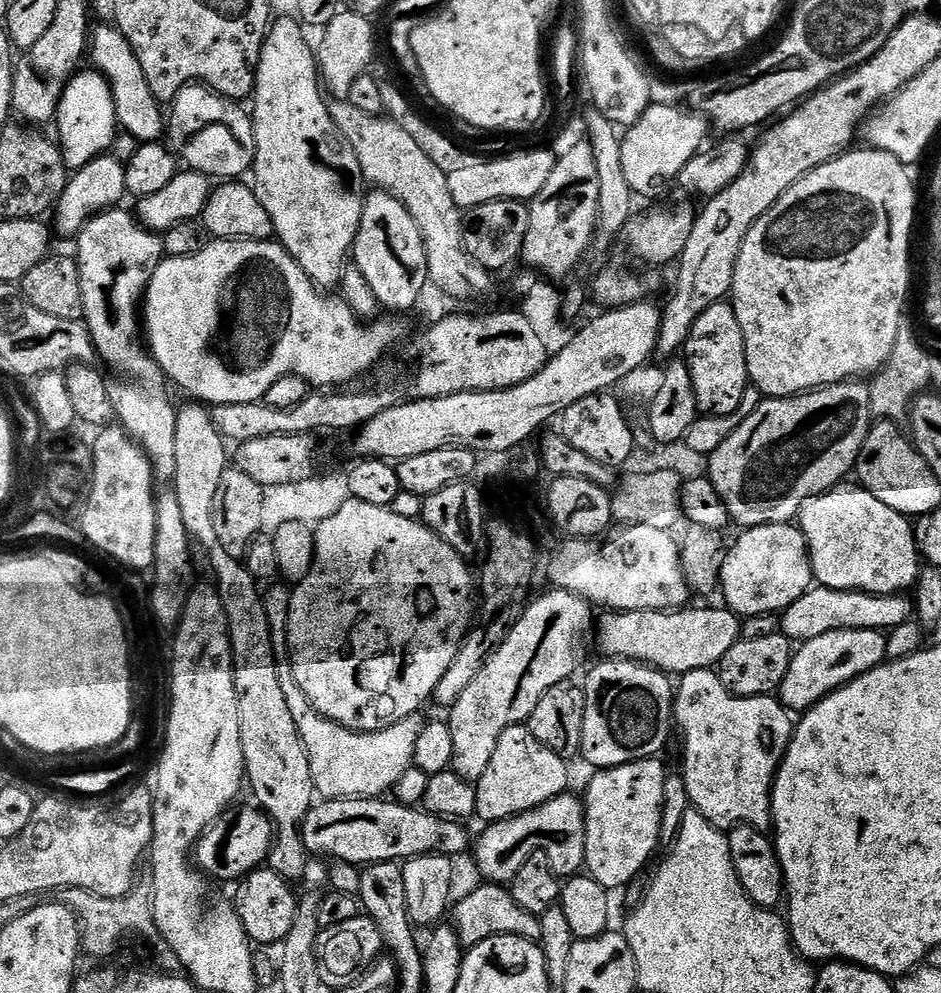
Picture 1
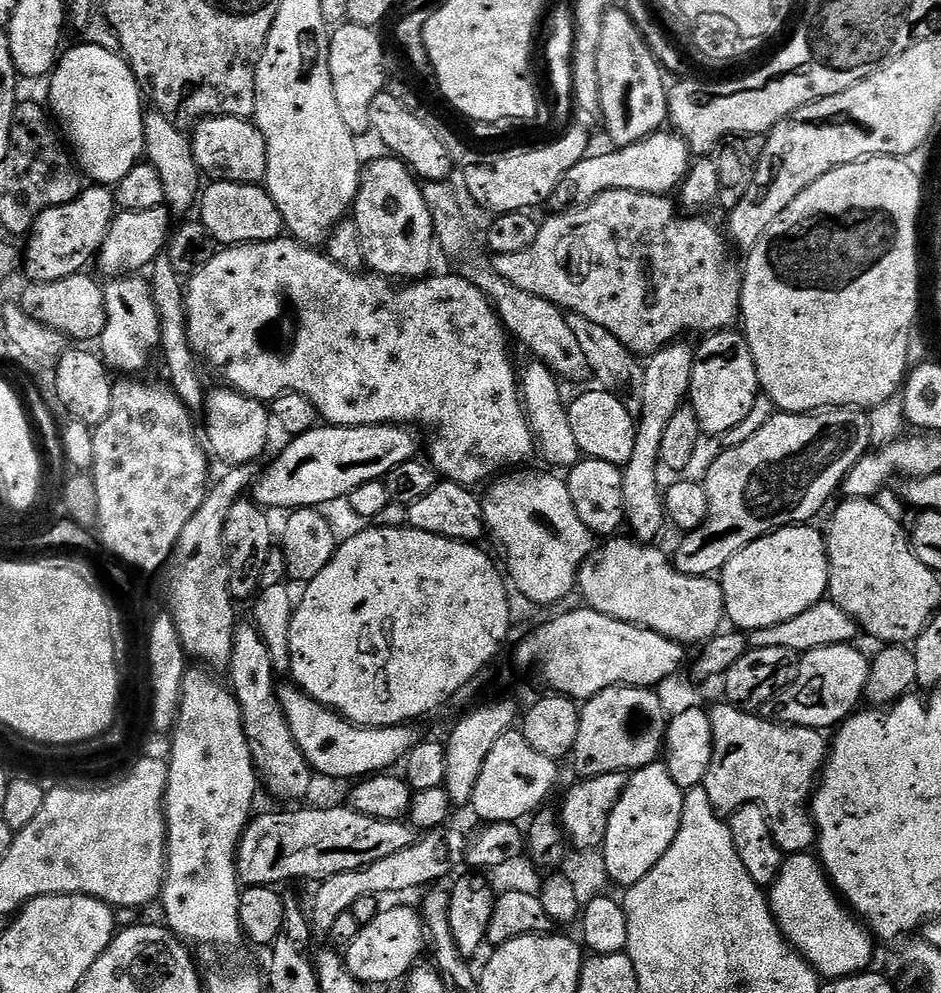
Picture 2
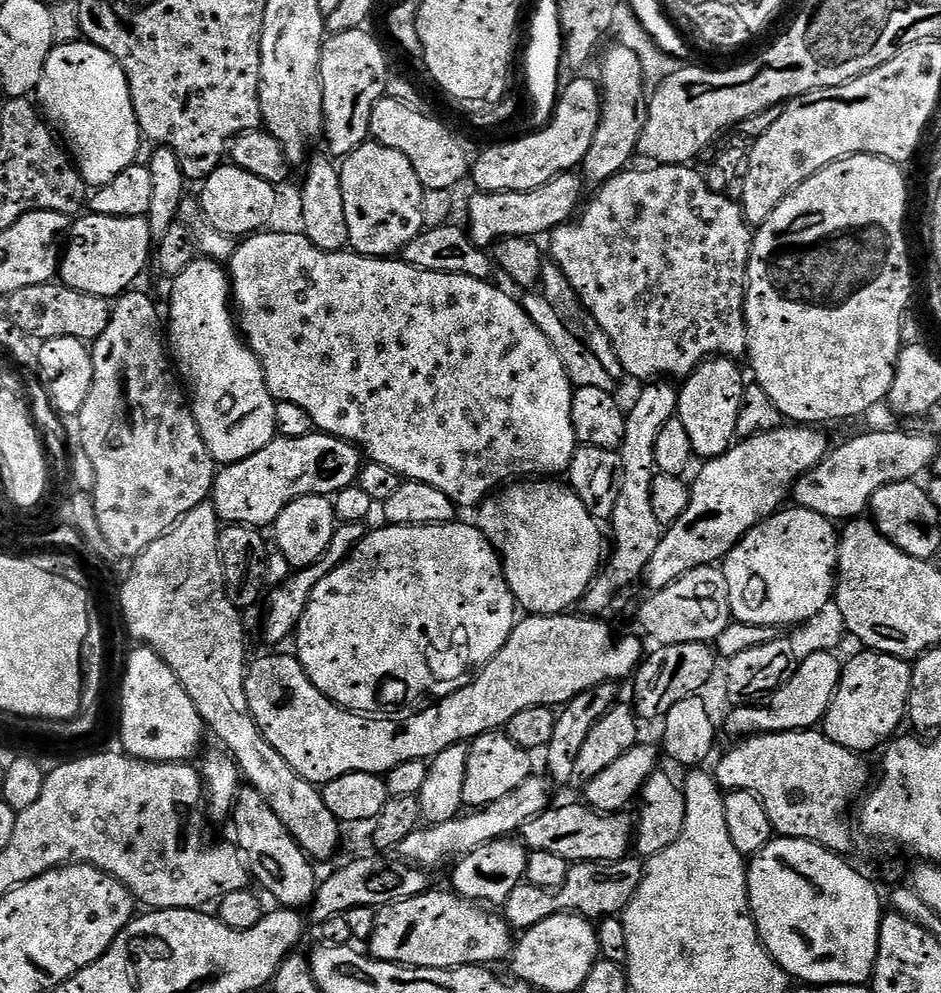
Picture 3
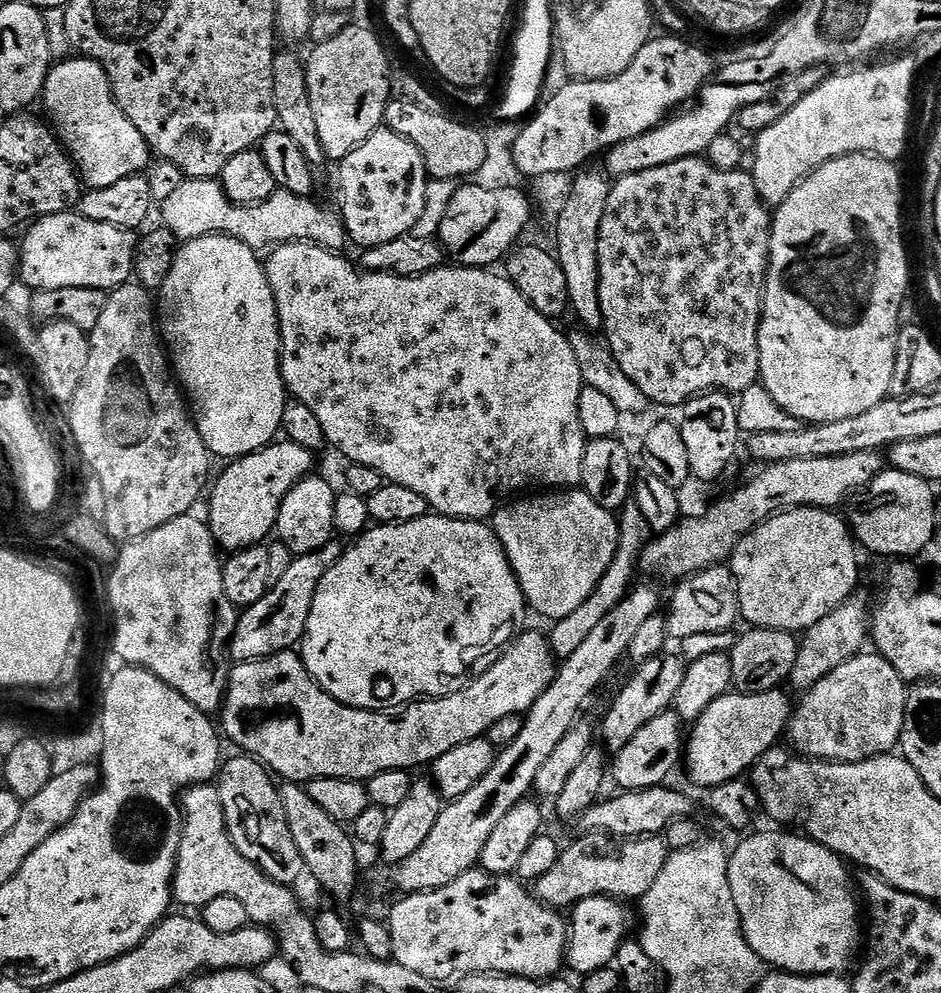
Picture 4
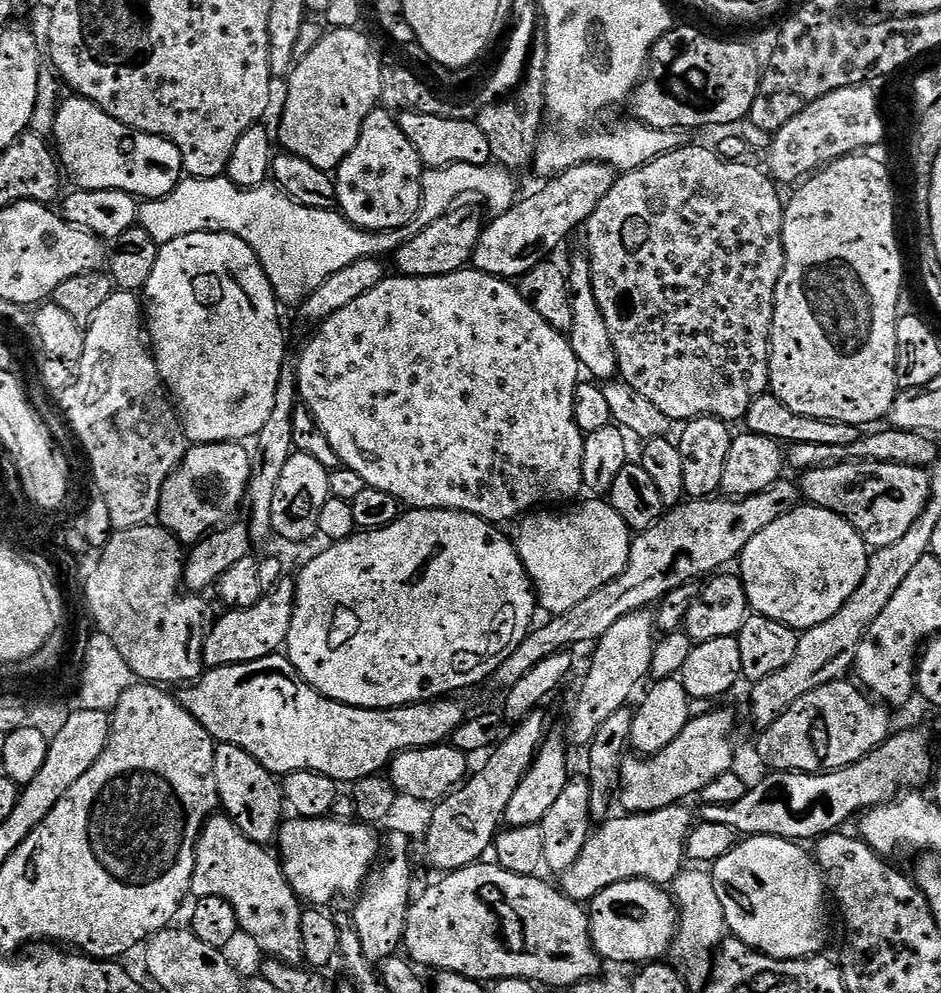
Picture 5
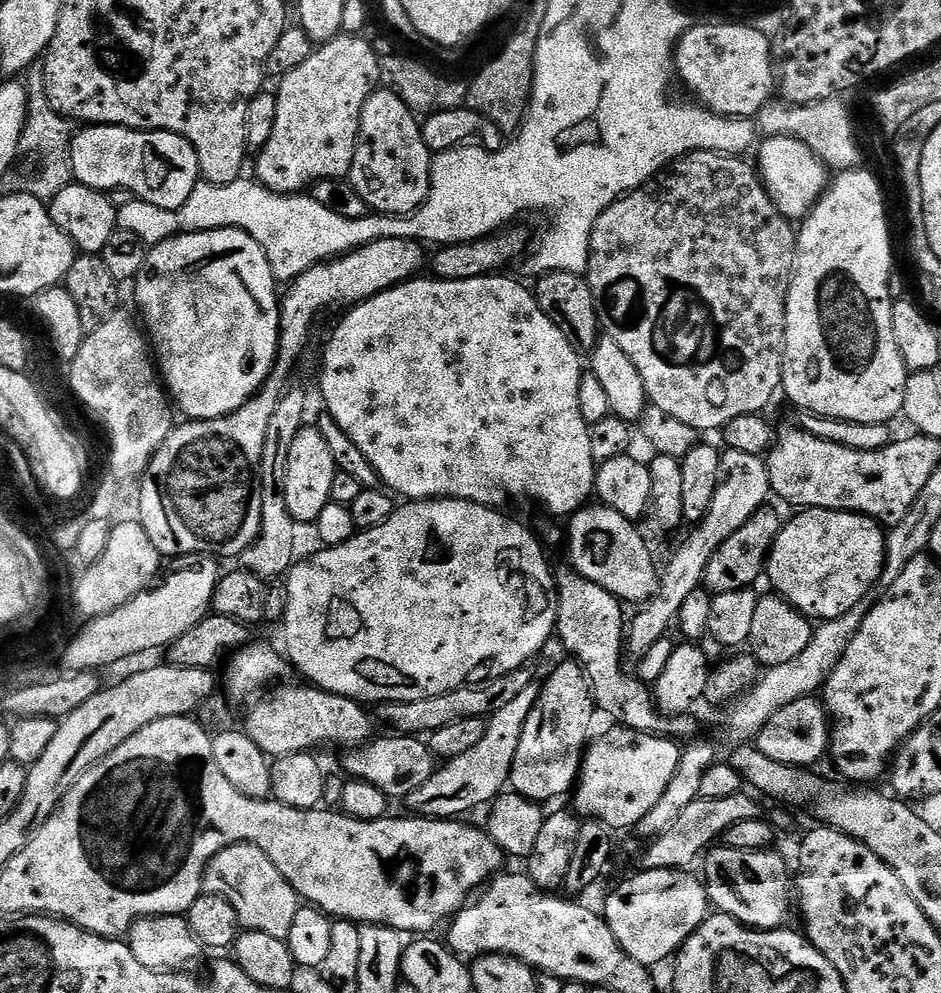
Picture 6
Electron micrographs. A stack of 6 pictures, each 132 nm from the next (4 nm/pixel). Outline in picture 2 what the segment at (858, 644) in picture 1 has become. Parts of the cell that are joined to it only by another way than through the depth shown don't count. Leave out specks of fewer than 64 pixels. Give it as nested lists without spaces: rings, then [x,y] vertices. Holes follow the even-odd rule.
[[[851,643],[831,644],[811,648],[803,653],[796,664],[792,681],[776,696],[771,715],[785,724],[797,724],[817,730],[831,729],[857,707],[868,684],[870,660]],[[856,704],[856,705],[855,705]],[[832,724],[832,725],[831,725]]]

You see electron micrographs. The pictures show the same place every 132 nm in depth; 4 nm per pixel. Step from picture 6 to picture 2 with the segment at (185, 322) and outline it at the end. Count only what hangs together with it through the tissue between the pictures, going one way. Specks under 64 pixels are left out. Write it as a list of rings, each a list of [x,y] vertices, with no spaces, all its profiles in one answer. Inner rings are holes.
[[[219,386],[212,393],[205,395],[202,400],[202,409],[204,408],[204,432],[202,428],[202,436],[206,441],[207,447],[212,447],[211,455],[217,461],[227,461],[234,465],[247,465],[252,462],[255,456],[260,456],[264,452],[264,447],[267,446],[268,440],[268,424],[270,428],[270,412],[261,401],[254,400],[250,396],[244,396],[236,389],[227,386]]]

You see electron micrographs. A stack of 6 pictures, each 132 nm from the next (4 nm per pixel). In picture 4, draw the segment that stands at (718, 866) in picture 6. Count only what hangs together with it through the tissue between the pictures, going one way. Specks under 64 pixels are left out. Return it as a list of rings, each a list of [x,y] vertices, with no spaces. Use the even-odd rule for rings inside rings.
[[[776,830],[780,832],[760,832],[757,836],[748,834],[743,837],[744,840],[735,849],[731,849],[728,858],[728,877],[730,878],[730,894],[734,894],[734,906],[738,906],[738,914],[742,922],[742,930],[746,942],[750,942],[750,946],[765,965],[771,966],[773,969],[781,972],[795,972],[798,976],[826,976],[829,974],[840,974],[845,970],[848,959],[856,952],[856,947],[862,944],[862,912],[856,909],[856,896],[858,900],[858,892],[854,887],[854,880],[848,877],[850,871],[849,865],[841,860],[835,852],[831,852],[826,846],[819,844],[817,840],[800,836],[787,836],[784,830]]]

